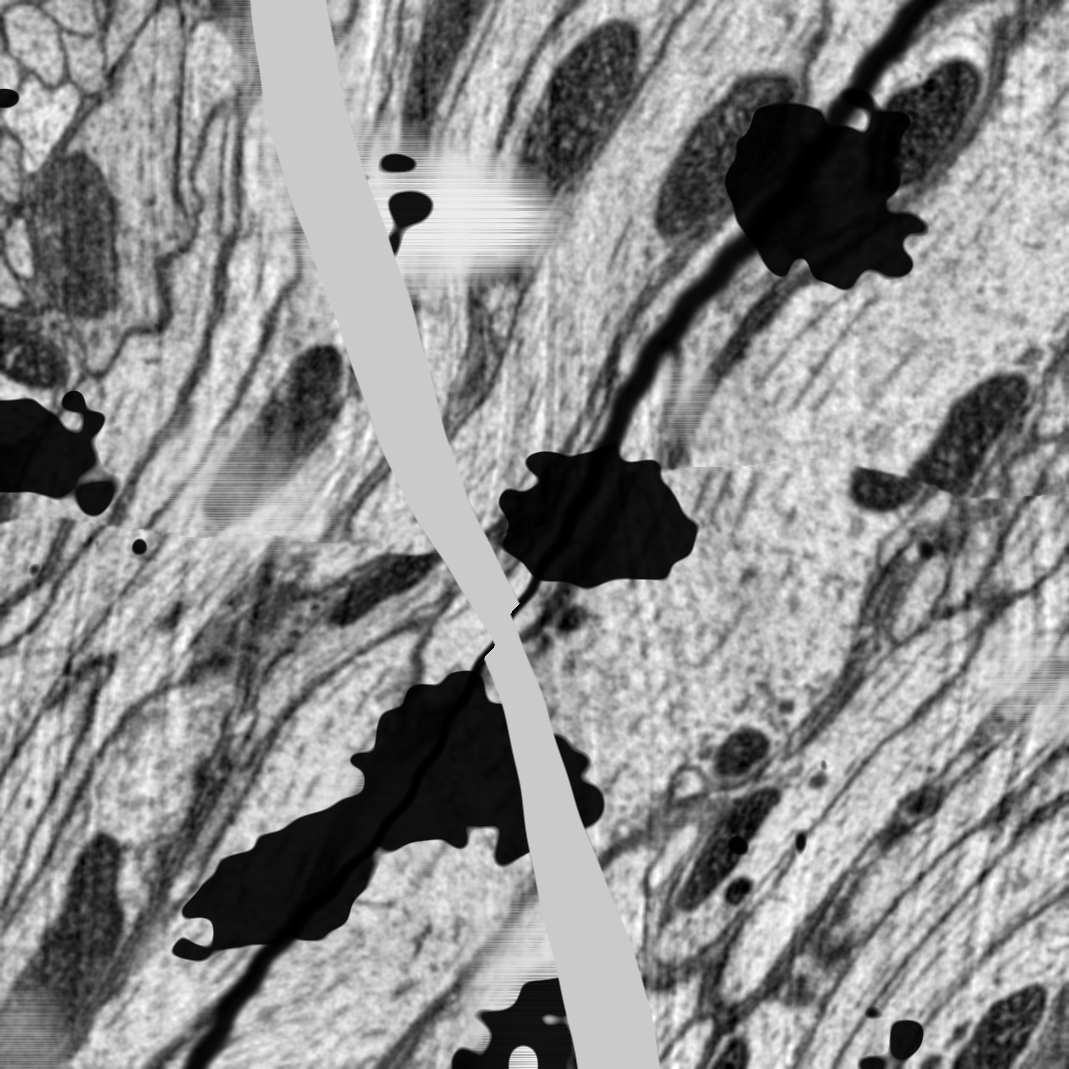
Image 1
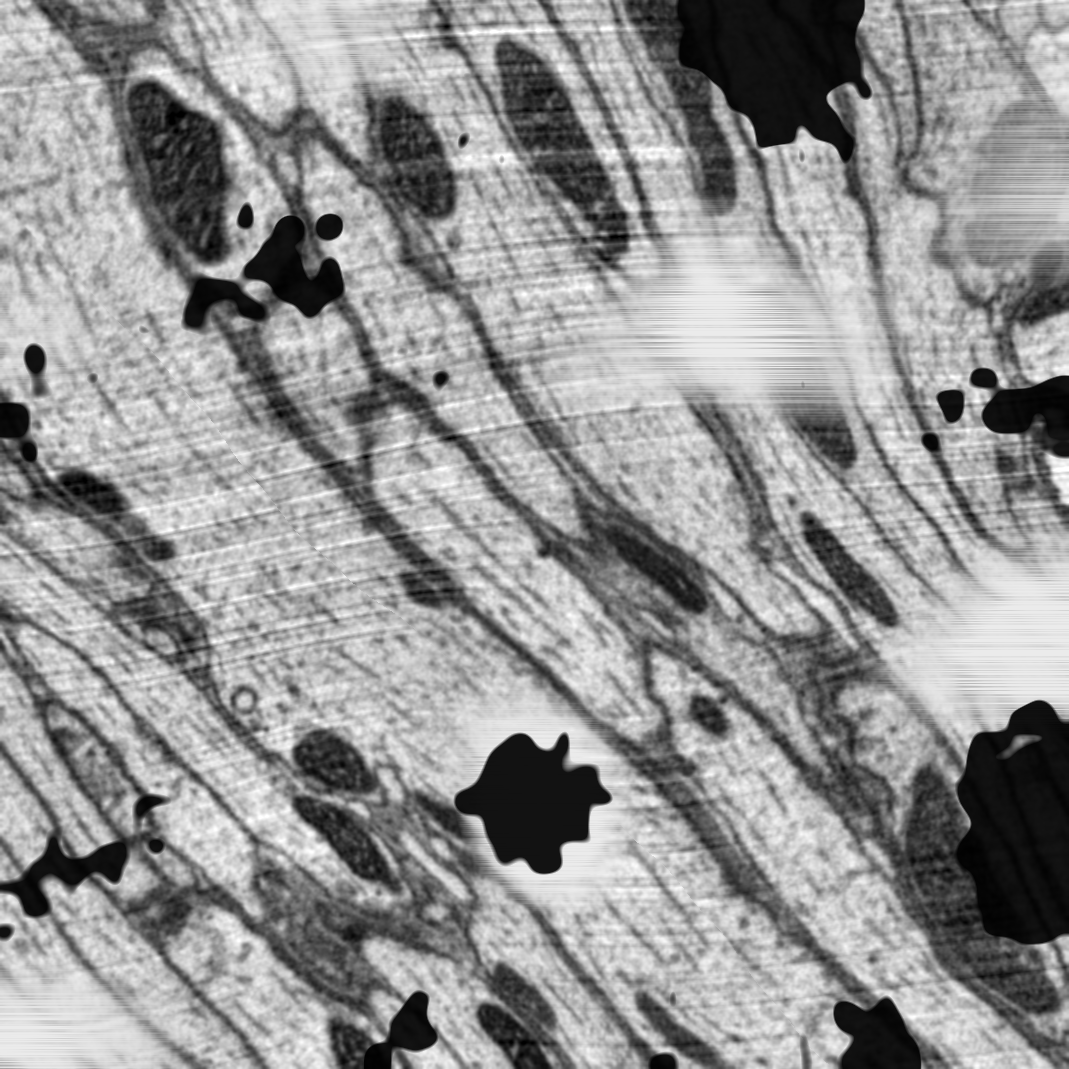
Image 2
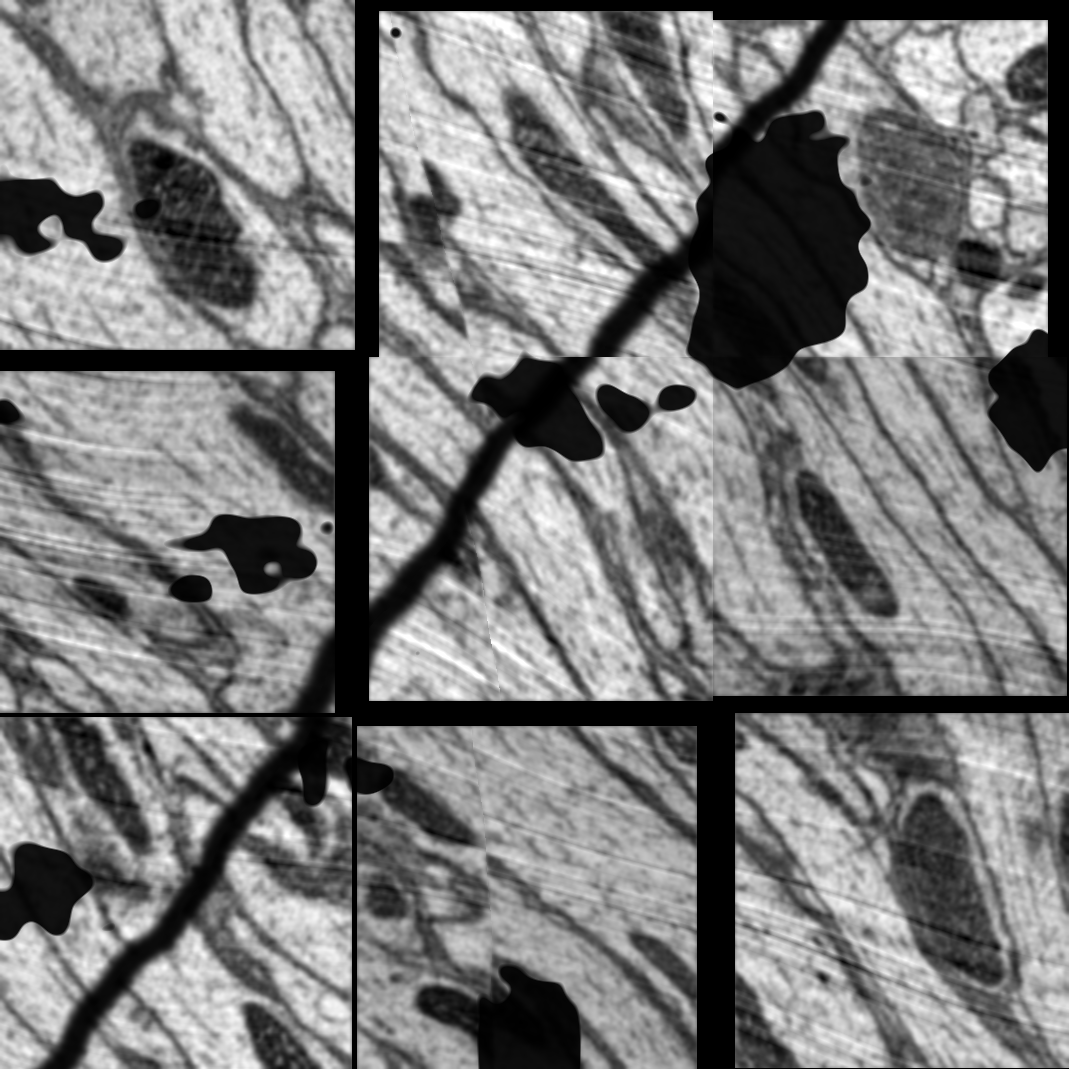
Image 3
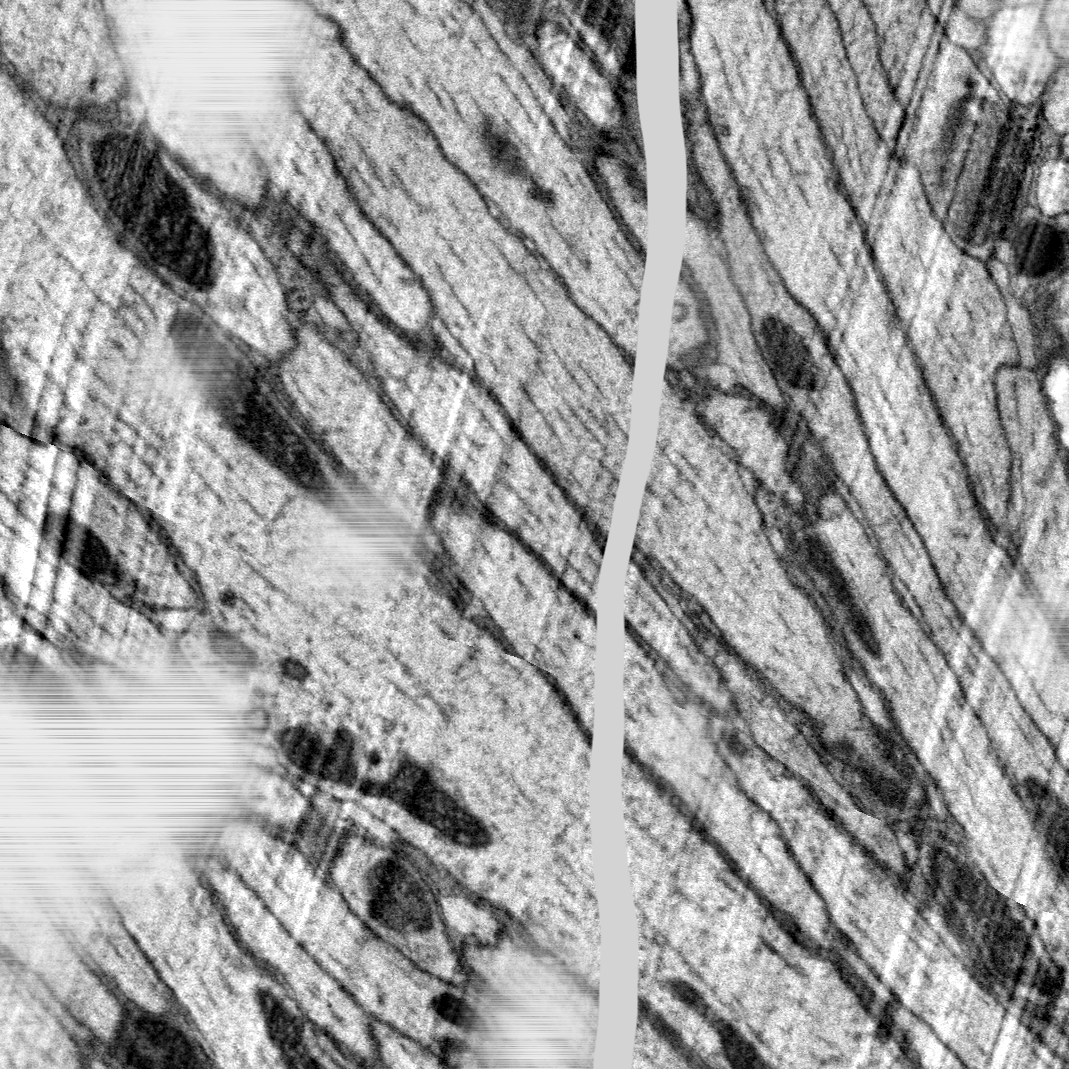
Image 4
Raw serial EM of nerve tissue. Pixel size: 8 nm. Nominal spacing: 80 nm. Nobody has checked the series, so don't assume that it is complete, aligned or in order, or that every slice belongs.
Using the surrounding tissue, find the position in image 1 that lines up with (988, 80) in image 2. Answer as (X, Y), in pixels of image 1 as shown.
(113, 119)

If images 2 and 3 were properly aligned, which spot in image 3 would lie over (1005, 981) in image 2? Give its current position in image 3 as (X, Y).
(966, 970)

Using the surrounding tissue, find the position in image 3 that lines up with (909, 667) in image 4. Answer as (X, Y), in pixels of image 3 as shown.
(921, 618)

